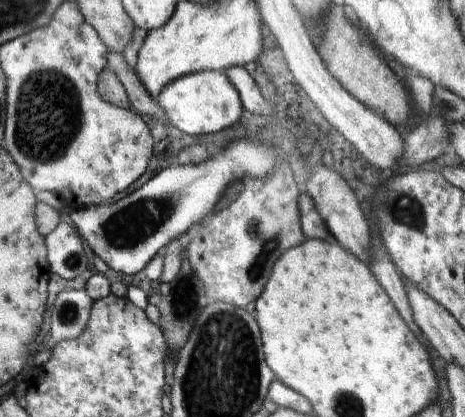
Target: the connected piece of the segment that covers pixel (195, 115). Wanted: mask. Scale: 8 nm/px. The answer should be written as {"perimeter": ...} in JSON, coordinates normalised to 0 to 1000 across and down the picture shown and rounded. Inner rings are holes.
{"perimeter":[[[441,168],[424,175],[409,175],[398,185],[387,185],[351,209],[351,218],[342,223],[335,242],[342,257],[357,276],[359,290],[368,300],[376,300],[385,314],[402,319],[402,324],[454,324],[454,319],[484,326],[497,319],[497,309],[508,302],[518,285],[523,271],[523,252],[514,223],[505,218],[501,199],[492,194],[492,185],[484,180],[484,170]]]}

